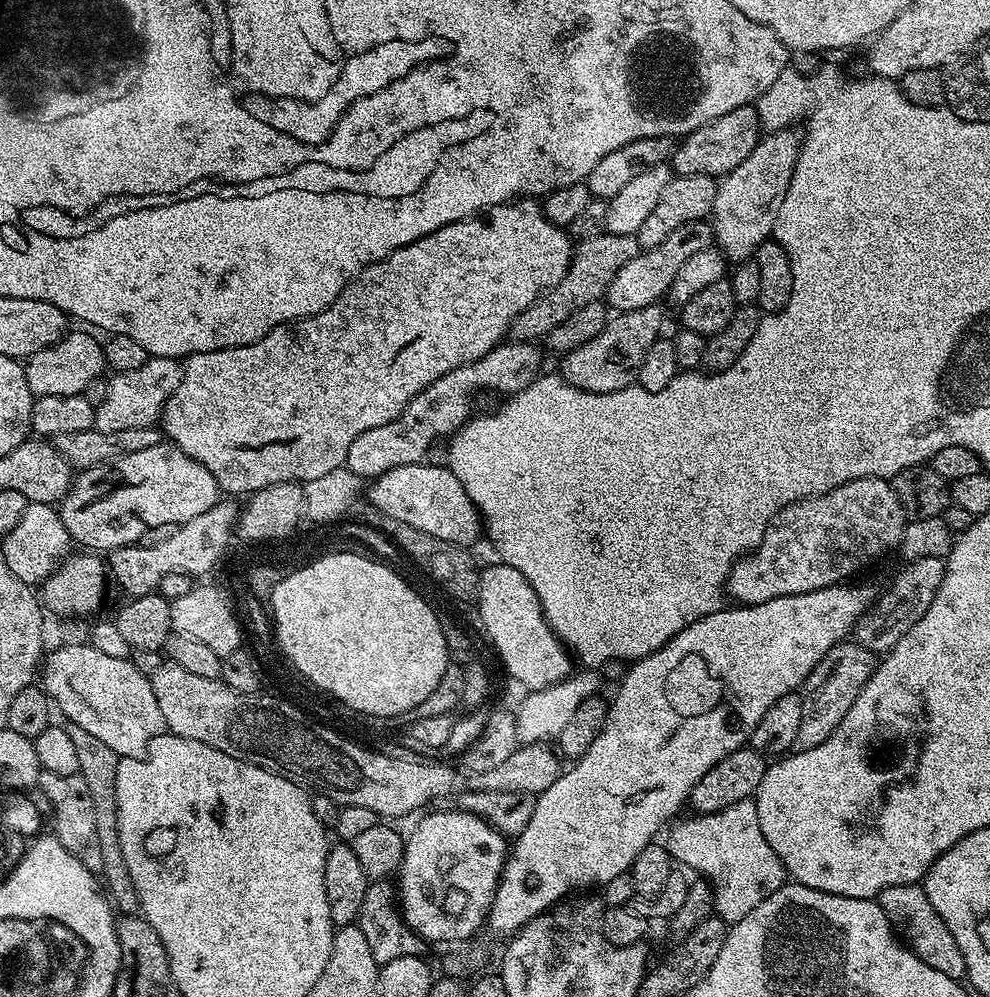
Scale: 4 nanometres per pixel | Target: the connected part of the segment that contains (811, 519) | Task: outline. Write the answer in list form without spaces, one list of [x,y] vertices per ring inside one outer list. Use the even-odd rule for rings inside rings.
[[[877,476],[858,478],[838,486],[821,496],[795,500],[768,523],[760,545],[749,555],[737,560],[728,572],[726,592],[737,605],[761,604],[770,598],[782,598],[786,594],[810,594],[810,590],[822,590],[826,586],[842,584],[853,579],[859,568],[875,562],[888,551],[899,549],[904,533],[906,517],[894,494],[891,483]]]

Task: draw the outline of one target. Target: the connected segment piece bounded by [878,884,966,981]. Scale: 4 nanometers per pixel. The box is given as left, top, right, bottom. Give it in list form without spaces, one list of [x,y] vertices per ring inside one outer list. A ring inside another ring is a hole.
[[[920,884],[886,886],[879,894],[878,903],[892,924],[892,931],[915,956],[922,958],[922,962],[926,962],[926,966],[946,974],[946,978],[959,981],[965,979],[966,958],[962,958],[962,950],[958,950],[958,942],[954,942],[954,934],[950,934],[946,922],[938,918],[938,910],[930,906],[930,898],[926,898]]]

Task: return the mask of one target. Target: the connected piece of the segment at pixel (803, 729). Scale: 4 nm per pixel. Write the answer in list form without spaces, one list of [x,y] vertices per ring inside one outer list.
[[[855,642],[836,644],[824,655],[823,667],[832,669],[829,670],[828,677],[809,696],[803,697],[802,723],[798,725],[798,735],[792,743],[792,752],[814,750],[814,746],[822,746],[822,742],[826,742],[826,738],[834,734],[838,722],[846,718],[846,710],[854,706],[854,698],[858,698],[860,688],[866,686],[866,682],[874,674],[877,663],[877,653],[866,650]]]

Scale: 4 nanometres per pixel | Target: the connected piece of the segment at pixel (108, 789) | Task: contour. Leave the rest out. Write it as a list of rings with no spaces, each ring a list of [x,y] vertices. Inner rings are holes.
[[[72,726],[68,728],[68,733],[78,753],[79,774],[82,778],[86,778],[86,787],[90,790],[90,802],[94,802],[94,823],[98,830],[98,843],[102,854],[102,870],[99,875],[102,877],[107,899],[114,905],[117,913],[139,913],[138,894],[134,890],[134,882],[130,882],[126,860],[122,858],[122,846],[118,838],[118,822],[116,821],[118,818],[118,798],[116,797],[118,762],[122,757],[114,750],[110,750],[106,742],[94,738],[94,734],[86,734],[86,730]]]

